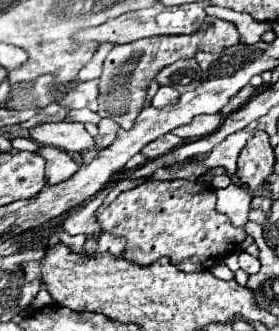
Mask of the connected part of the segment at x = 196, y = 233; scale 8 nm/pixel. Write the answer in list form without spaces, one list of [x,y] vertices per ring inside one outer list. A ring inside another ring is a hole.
[[[146,181],[138,185],[136,189],[120,193],[100,215],[98,223],[104,233],[124,237],[124,259],[136,263],[136,265],[152,265],[160,257],[168,257],[174,265],[178,265],[184,271],[204,271],[216,265],[220,259],[224,259],[234,247],[238,247],[246,231],[242,227],[234,227],[232,221],[216,211],[216,193],[208,187],[202,187],[198,181]]]

